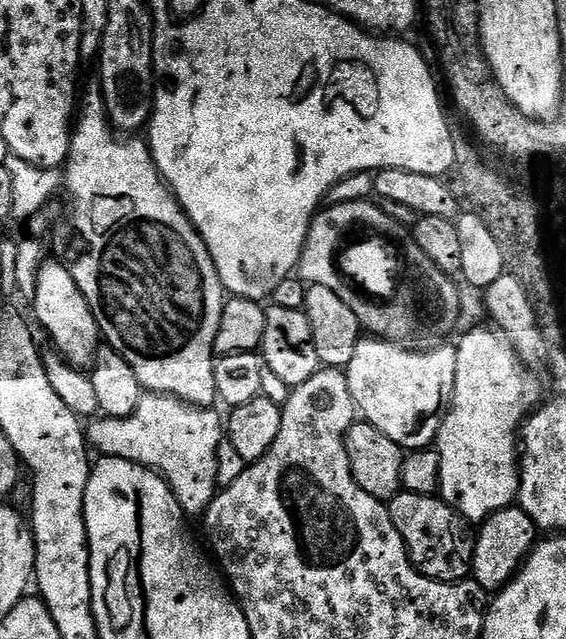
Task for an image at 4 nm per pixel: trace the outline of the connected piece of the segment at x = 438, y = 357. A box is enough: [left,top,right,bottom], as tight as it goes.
[344,336,458,452]

